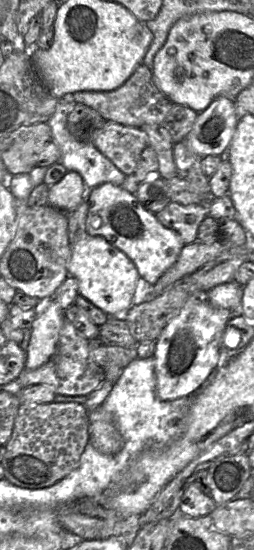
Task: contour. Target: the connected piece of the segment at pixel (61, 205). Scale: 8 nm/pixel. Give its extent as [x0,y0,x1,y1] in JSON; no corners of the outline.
[48,171,87,214]

